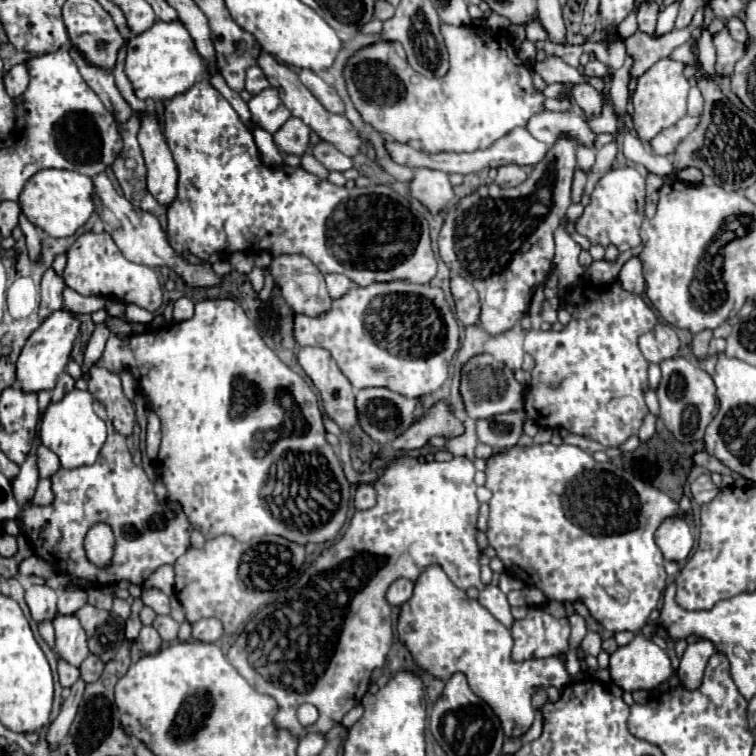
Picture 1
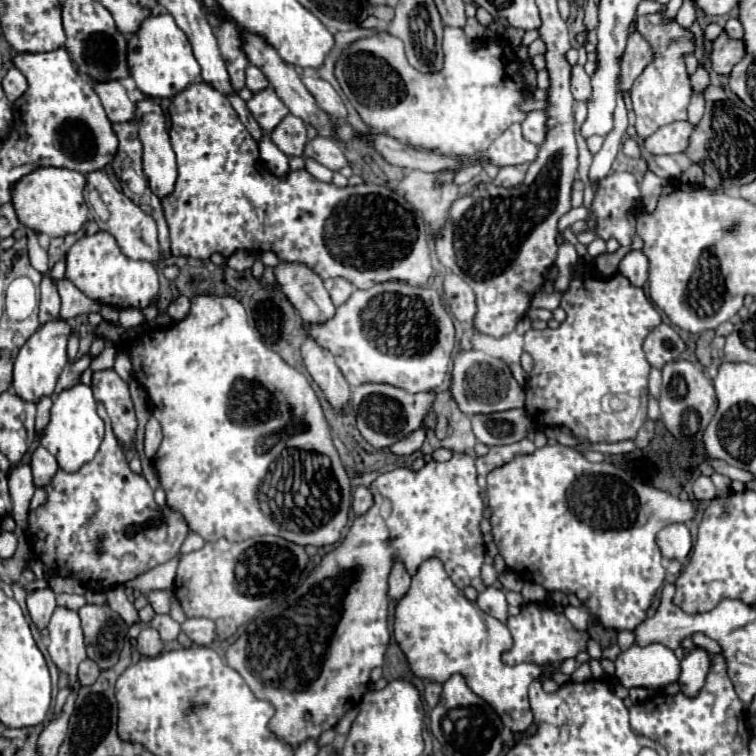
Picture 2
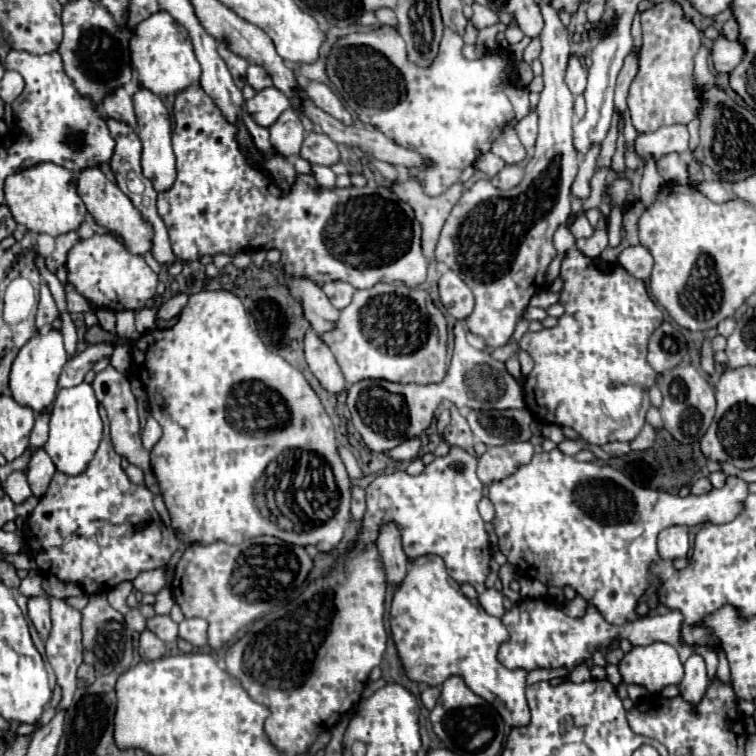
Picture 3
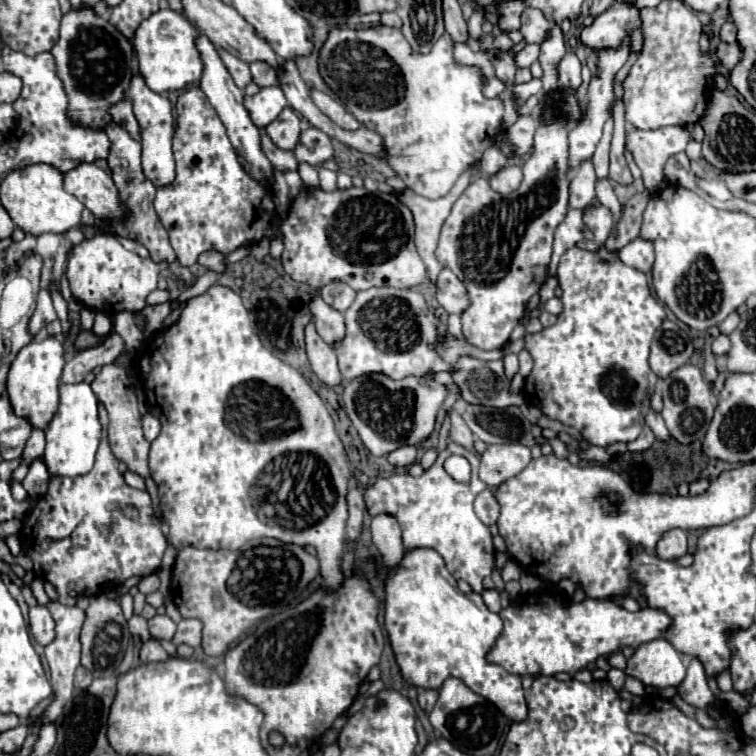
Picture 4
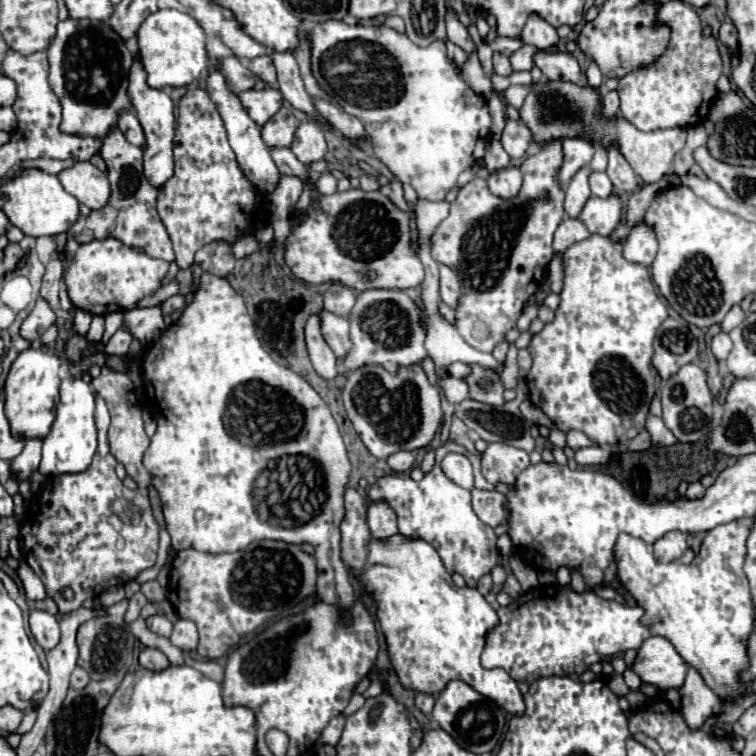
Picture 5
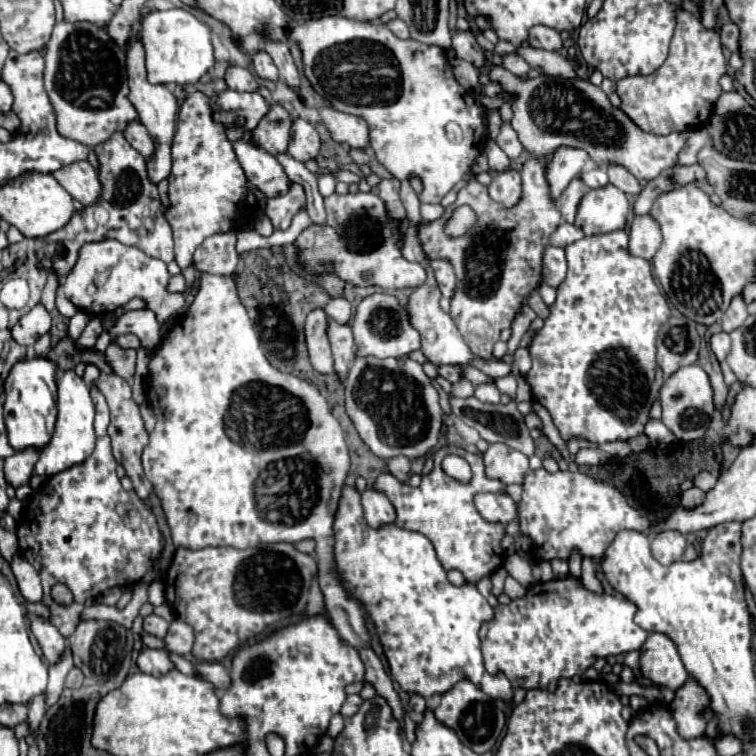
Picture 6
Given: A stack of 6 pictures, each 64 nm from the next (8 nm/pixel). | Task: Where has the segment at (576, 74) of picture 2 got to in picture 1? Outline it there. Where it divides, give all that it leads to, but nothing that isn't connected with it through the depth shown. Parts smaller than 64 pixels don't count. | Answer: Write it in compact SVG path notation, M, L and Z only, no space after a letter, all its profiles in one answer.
M584 82L584 84L574 84L574 86L572 86L572 98L574 98L574 102L576 102L588 116L600 112L602 100L600 100L600 96L598 96L598 92L596 92L596 88L594 88L592 84L588 84L588 82Z

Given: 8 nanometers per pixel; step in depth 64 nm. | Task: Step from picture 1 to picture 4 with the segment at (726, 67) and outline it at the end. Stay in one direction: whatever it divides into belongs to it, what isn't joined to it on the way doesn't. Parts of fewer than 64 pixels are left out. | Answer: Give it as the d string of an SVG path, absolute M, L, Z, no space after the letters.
M720 42L716 54L718 54L718 58L720 58L728 68L734 68L734 66L740 62L742 50L740 50L738 44L724 44L724 42Z

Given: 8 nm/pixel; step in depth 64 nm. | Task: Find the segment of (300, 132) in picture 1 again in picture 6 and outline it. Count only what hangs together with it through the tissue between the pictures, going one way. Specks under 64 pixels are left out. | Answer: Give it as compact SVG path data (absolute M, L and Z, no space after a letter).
M272 104L266 116L252 130L252 142L262 150L266 150L268 154L278 156L288 148L290 126L292 116L280 104Z

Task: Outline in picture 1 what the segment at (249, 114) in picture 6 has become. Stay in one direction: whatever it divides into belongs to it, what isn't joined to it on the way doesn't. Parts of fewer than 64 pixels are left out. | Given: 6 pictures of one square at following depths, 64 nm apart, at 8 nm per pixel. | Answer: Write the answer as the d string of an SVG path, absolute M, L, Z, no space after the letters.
M272 86L260 94L254 94L248 108L252 112L252 120L256 120L256 124L270 134L274 134L290 118L288 108L284 108L276 88Z

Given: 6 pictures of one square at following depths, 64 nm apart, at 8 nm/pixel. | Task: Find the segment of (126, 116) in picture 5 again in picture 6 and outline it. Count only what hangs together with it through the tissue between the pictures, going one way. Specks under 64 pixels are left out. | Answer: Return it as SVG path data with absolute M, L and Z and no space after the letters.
M140 122L128 124L124 136L132 144L132 148L136 148L144 158L150 158L154 154L154 142L152 142L150 134L146 132L146 128Z

